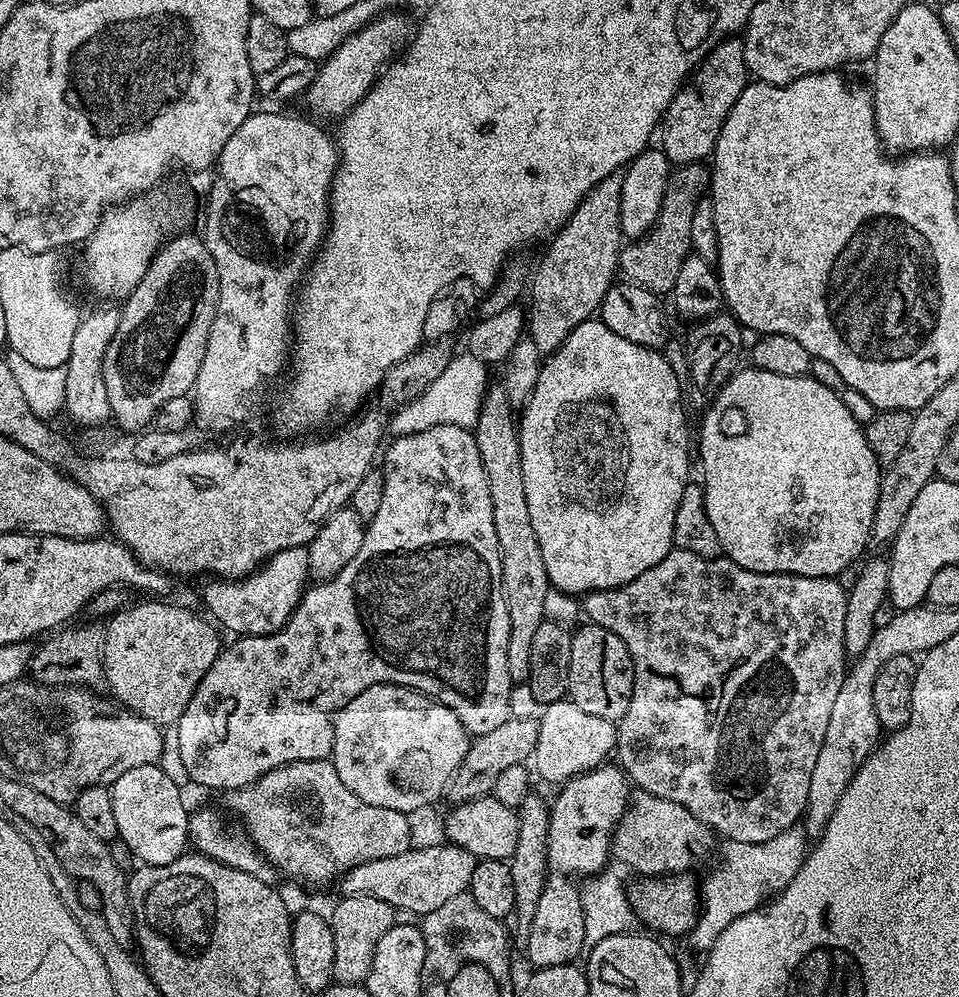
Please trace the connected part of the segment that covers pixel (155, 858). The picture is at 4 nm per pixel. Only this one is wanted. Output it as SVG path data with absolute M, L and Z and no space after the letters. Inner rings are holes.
M159 763L134 766L134 770L126 770L126 774L119 776L110 785L110 791L114 798L118 838L130 846L141 865L166 866L185 855L190 844L190 808L184 805L182 788L166 776Z

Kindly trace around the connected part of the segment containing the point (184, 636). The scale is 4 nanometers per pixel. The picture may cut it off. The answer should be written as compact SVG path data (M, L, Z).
M160 598L145 600L148 600L145 604L136 604L133 608L121 607L120 611L107 621L104 634L106 688L111 699L122 705L123 708L129 708L142 718L153 720L155 724L172 726L182 718L182 710L186 710L206 670L214 666L214 658L220 653L222 641L220 641L219 634L216 633L217 625L209 622L203 615L202 617L195 616L190 609L183 608L180 604L163 604L160 601L163 599Z

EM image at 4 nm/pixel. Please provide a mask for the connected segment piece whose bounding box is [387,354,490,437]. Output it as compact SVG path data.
M467 354L453 355L446 370L442 370L442 374L438 374L438 378L434 378L434 382L430 382L430 386L422 390L422 394L415 396L388 417L387 431L393 437L398 437L430 430L434 426L462 426L469 430L475 429L484 393L490 387L488 372L489 365L483 364L478 358Z

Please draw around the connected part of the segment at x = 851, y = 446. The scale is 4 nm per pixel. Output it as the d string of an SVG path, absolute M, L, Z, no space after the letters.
M744 366L721 386L713 400L716 401L705 410L704 421L700 424L700 464L704 467L702 487L706 514L718 533L721 553L746 570L781 572L810 578L839 577L839 572L846 571L856 559L859 561L865 555L864 547L869 547L872 538L874 506L878 502L882 466L876 461L876 456L866 442L864 428L854 418L854 414L846 410L842 398L838 398L838 394L834 394L830 386L822 386L822 382L818 382L811 374L786 378L782 374L770 374L770 370Z

